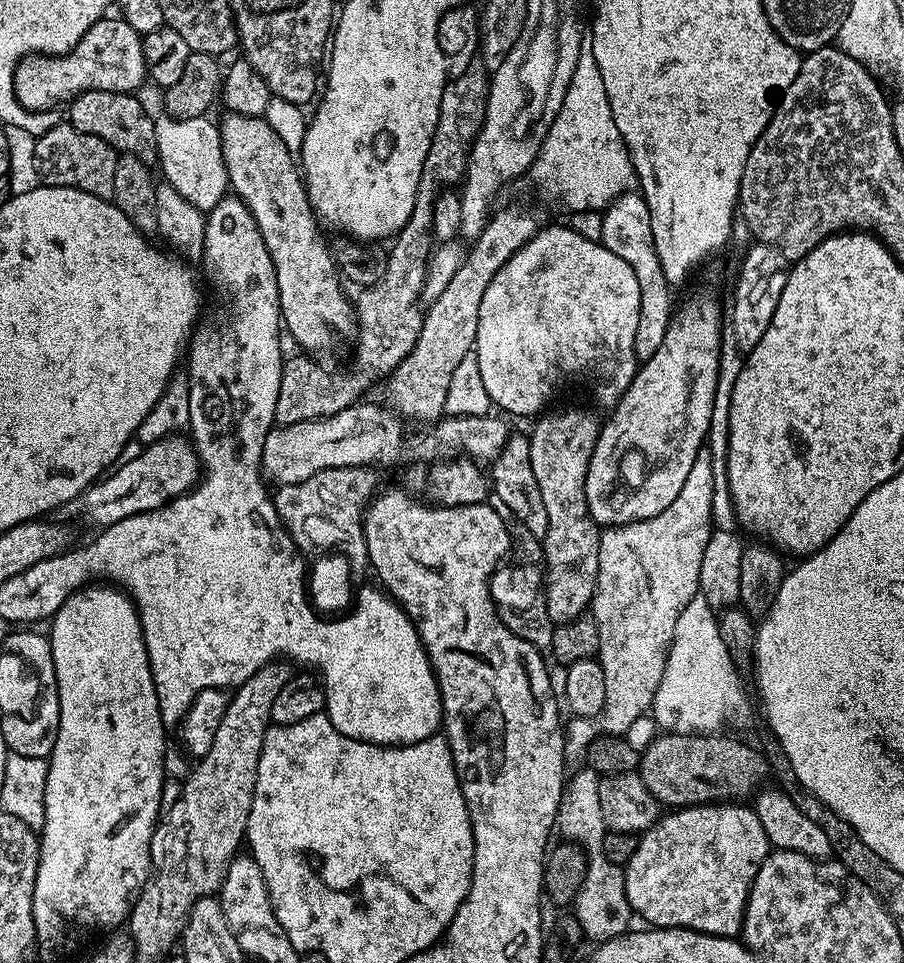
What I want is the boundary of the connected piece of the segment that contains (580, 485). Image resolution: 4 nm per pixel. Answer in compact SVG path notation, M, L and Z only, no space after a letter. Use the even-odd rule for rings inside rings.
M564 408L561 412L552 411L545 411L535 421L537 424L533 426L528 436L530 466L534 470L535 480L538 481L538 490L542 490L542 502L545 506L548 504L586 504L586 470L594 454L596 439L600 437L601 421L599 419L596 421L595 414L587 412L584 408Z

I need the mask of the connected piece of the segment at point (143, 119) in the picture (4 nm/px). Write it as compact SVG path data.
M90 90L82 92L67 105L67 119L82 134L94 134L102 138L117 153L130 156L141 156L151 161L156 156L156 121L142 105L136 101L135 95L127 92L111 92L110 90Z

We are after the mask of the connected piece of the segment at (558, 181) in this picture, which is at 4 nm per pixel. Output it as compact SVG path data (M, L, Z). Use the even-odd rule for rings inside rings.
M586 38L580 44L580 57L578 66L574 66L574 78L566 90L562 110L558 110L531 166L531 176L546 199L557 200L572 212L588 212L591 208L603 210L637 183L628 148L624 145L622 134L618 134L618 126L614 126L614 114L610 114L606 86L602 86L602 74L598 74L598 62L594 62L594 46L591 39Z

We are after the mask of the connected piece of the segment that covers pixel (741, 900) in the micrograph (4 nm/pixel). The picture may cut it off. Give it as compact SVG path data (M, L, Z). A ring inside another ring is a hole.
M721 802L719 804L696 804L692 808L678 808L661 815L660 819L645 830L637 839L636 849L628 863L623 865L624 881L626 882L626 898L630 902L633 913L645 921L645 925L653 928L688 928L692 932L705 932L707 936L735 937L744 926L744 911L748 905L748 895L752 889L754 878L766 862L770 845L766 838L766 830L762 830L762 822L758 822L755 807L744 802Z

